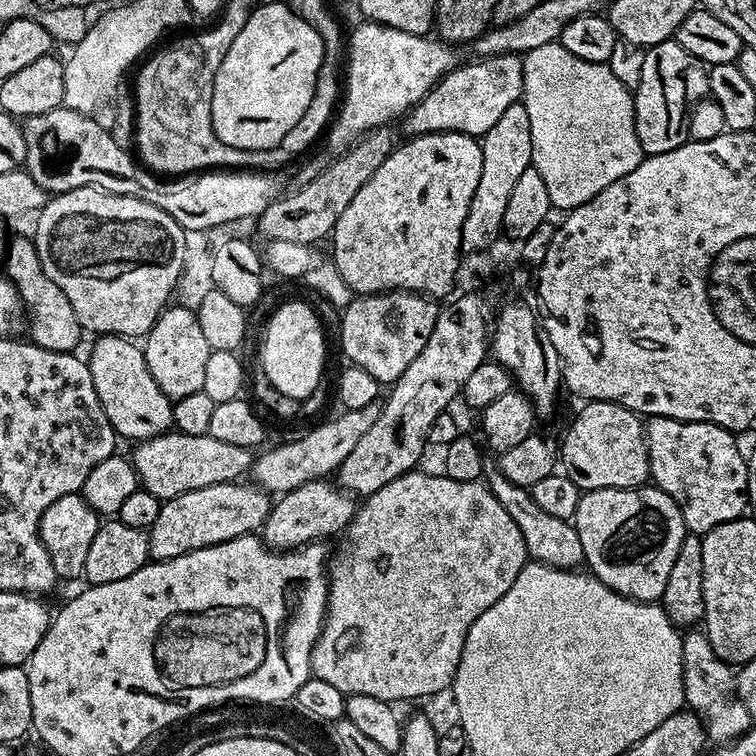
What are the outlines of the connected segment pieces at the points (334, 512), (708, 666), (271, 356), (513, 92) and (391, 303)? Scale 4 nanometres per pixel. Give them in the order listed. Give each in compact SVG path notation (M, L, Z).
M328 478L311 480L283 493L273 503L262 529L262 539L270 548L291 550L303 548L306 544L327 541L327 536L339 537L354 518L357 507L357 501L339 483Z
M692 630L684 636L682 666L685 705L702 717L707 739L711 743L713 740L716 746L723 746L752 729L754 717L750 714L747 704L734 695L733 665L714 652L714 646L710 646L703 631Z
M288 300L272 317L268 320L268 325L264 328L264 337L260 340L260 362L258 368L265 372L270 382L282 392L298 401L307 401L307 396L312 396L316 392L316 387L320 384L320 379L324 376L324 355L328 348L324 345L324 328L320 325L320 320L316 317L316 312L308 304L303 304L300 300Z
M519 55L485 56L473 61L473 64L461 63L453 72L447 72L403 117L402 123L409 137L431 132L457 132L482 138L490 126L498 122L499 116L523 97L524 62Z
M393 290L391 292L373 292L370 296L357 295L339 313L340 316L340 348L348 359L349 365L369 372L382 386L391 386L397 378L422 354L428 345L430 334L434 330L434 322L438 318L441 305L435 299L421 296L418 292Z

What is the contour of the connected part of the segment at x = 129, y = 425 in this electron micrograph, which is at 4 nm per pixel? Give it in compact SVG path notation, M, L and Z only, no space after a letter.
M100 334L95 340L92 353L86 356L88 369L94 378L94 390L98 390L98 402L102 402L102 410L106 410L106 418L117 437L124 439L125 436L131 442L139 442L169 431L172 428L173 401L162 394L158 382L150 378L143 347L126 336Z

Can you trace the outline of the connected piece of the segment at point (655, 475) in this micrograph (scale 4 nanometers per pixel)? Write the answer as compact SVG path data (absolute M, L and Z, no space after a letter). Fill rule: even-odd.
M653 416L647 421L646 435L648 438L648 471L650 480L655 487L661 488L666 494L670 494L670 498L674 498L674 502L682 510L682 518L684 519L684 527L689 533L703 534L714 530L714 526L718 526L722 522L730 522L731 520L741 519L745 515L746 510L749 511L748 503L748 461L745 453L740 453L740 448L736 445L737 437L729 432L727 428L718 426L717 424L707 424L706 422L690 422L689 420L675 420L674 418L666 418L665 416Z

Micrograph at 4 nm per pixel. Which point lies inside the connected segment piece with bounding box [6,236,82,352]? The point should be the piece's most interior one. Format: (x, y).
(52, 324)

